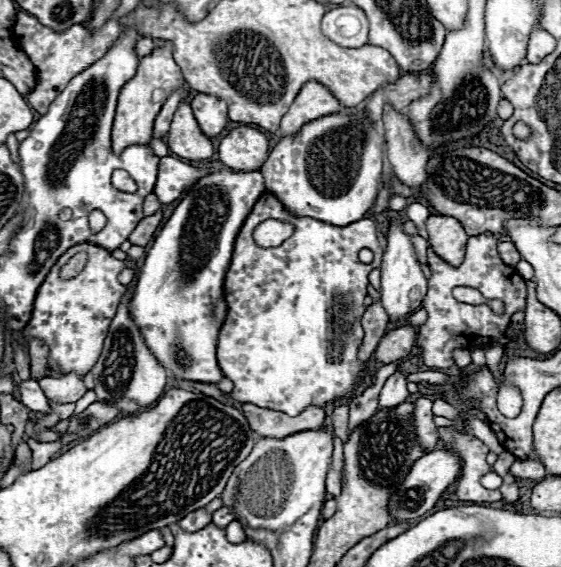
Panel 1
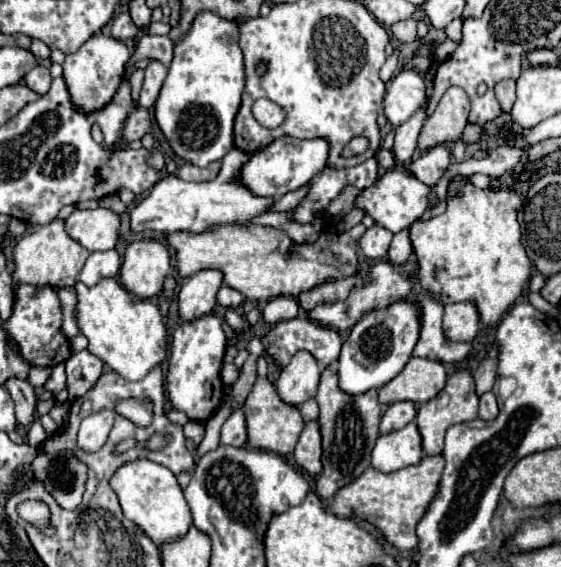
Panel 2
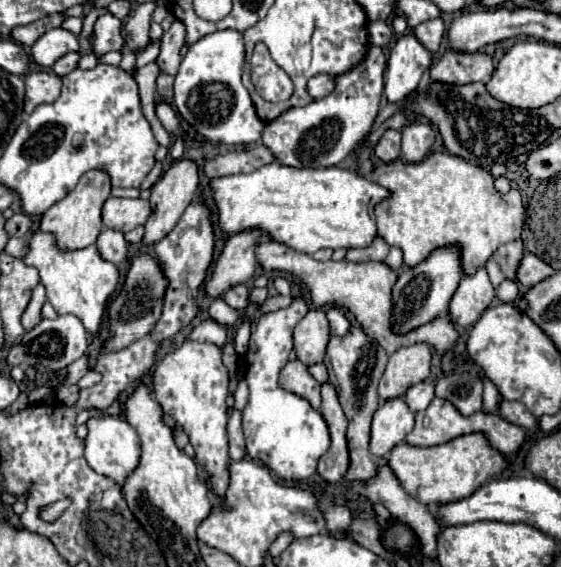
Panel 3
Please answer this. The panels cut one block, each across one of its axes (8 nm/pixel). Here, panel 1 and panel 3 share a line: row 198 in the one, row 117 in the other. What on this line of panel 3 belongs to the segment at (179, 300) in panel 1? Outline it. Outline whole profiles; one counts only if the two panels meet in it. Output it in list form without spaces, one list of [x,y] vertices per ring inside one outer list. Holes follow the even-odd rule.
[[[218,30],[194,42],[182,58],[174,78],[174,106],[178,114],[210,144],[250,146],[262,136],[264,124],[256,120],[256,110],[242,84],[244,38],[236,30]]]

